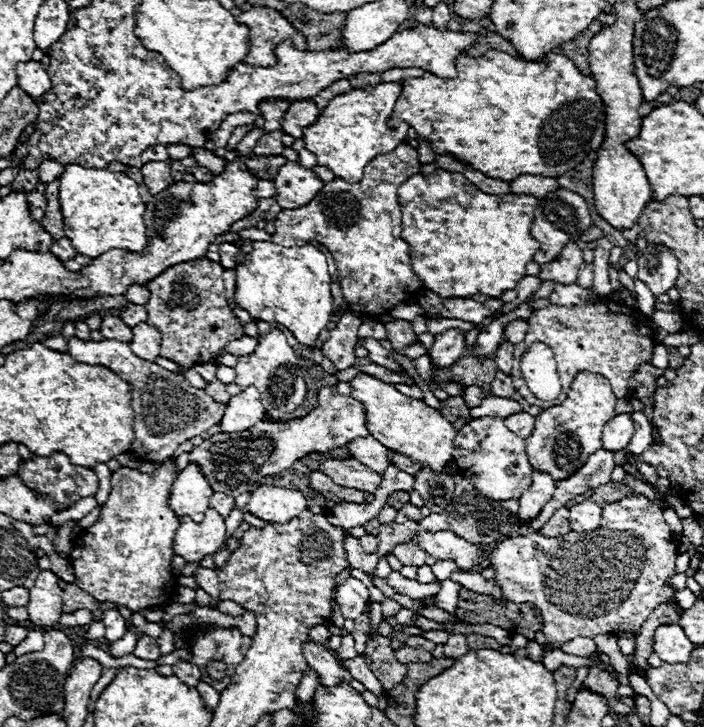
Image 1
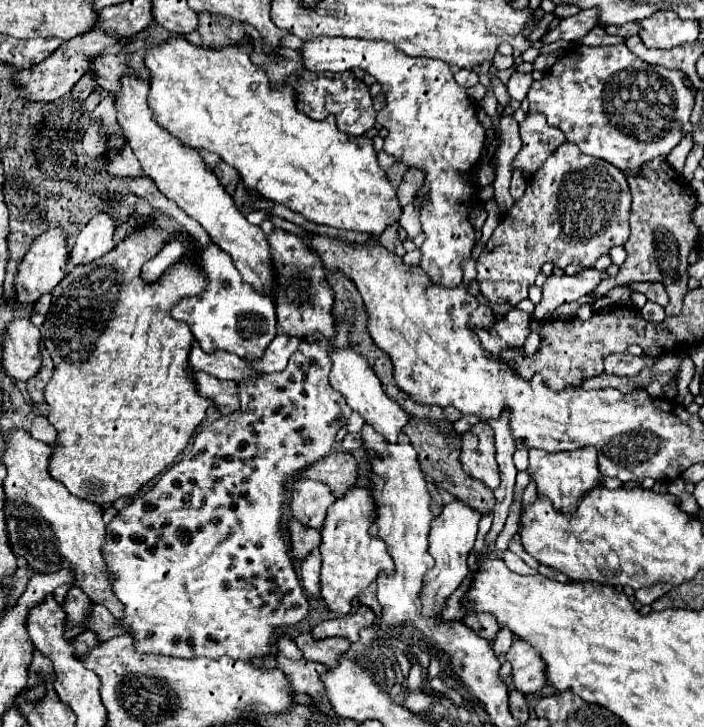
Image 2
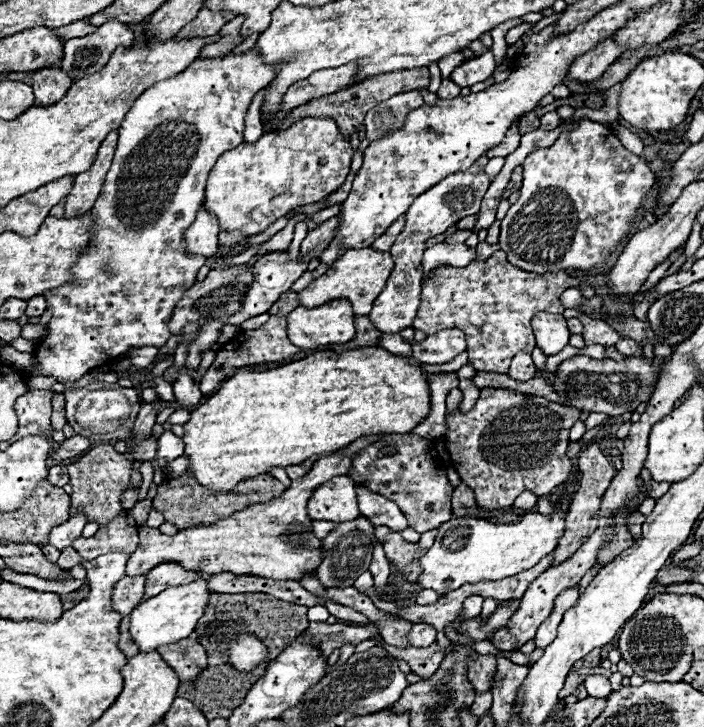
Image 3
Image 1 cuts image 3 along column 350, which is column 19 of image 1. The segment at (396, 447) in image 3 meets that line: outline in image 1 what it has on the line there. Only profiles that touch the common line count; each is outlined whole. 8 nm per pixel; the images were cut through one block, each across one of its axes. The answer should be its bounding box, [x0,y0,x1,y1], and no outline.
[16,452,98,508]

